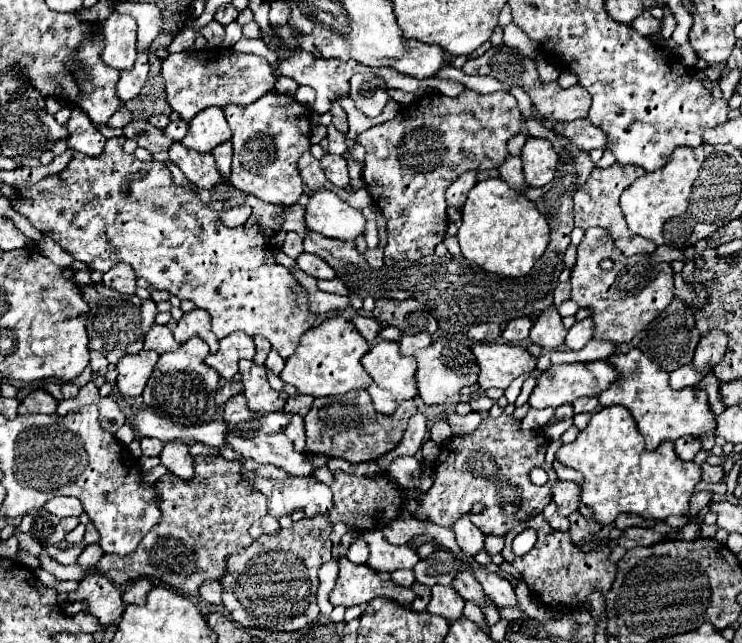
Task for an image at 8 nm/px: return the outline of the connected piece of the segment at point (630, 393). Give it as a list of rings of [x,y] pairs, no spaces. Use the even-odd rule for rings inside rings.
[[[630,349],[624,355],[612,355],[608,361],[622,373],[620,379],[598,397],[600,405],[622,405],[626,407],[634,421],[638,423],[638,429],[642,437],[646,439],[646,451],[654,451],[664,441],[676,441],[678,437],[690,435],[700,439],[702,449],[710,451],[716,445],[716,417],[708,405],[706,391],[696,391],[692,387],[674,391],[668,385],[668,373],[660,367],[654,367],[646,355],[642,355],[638,349]]]

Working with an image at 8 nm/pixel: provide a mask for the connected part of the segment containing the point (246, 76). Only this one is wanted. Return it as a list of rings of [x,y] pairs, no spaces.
[[[222,47],[188,49],[182,53],[172,53],[162,61],[162,77],[166,85],[168,103],[186,121],[194,119],[196,113],[210,105],[250,105],[268,91],[274,91],[276,85],[276,77],[272,75],[264,57],[246,55]]]

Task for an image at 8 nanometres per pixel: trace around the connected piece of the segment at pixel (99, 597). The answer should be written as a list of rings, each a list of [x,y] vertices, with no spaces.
[[[88,573],[78,591],[70,593],[70,599],[88,603],[88,613],[94,615],[102,625],[118,623],[126,609],[120,589],[100,573]]]

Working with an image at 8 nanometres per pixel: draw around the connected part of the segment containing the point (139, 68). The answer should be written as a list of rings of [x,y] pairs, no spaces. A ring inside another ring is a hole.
[[[138,53],[138,59],[130,71],[120,71],[120,81],[118,81],[118,97],[122,101],[134,99],[140,89],[144,87],[144,81],[148,77],[148,55]]]

